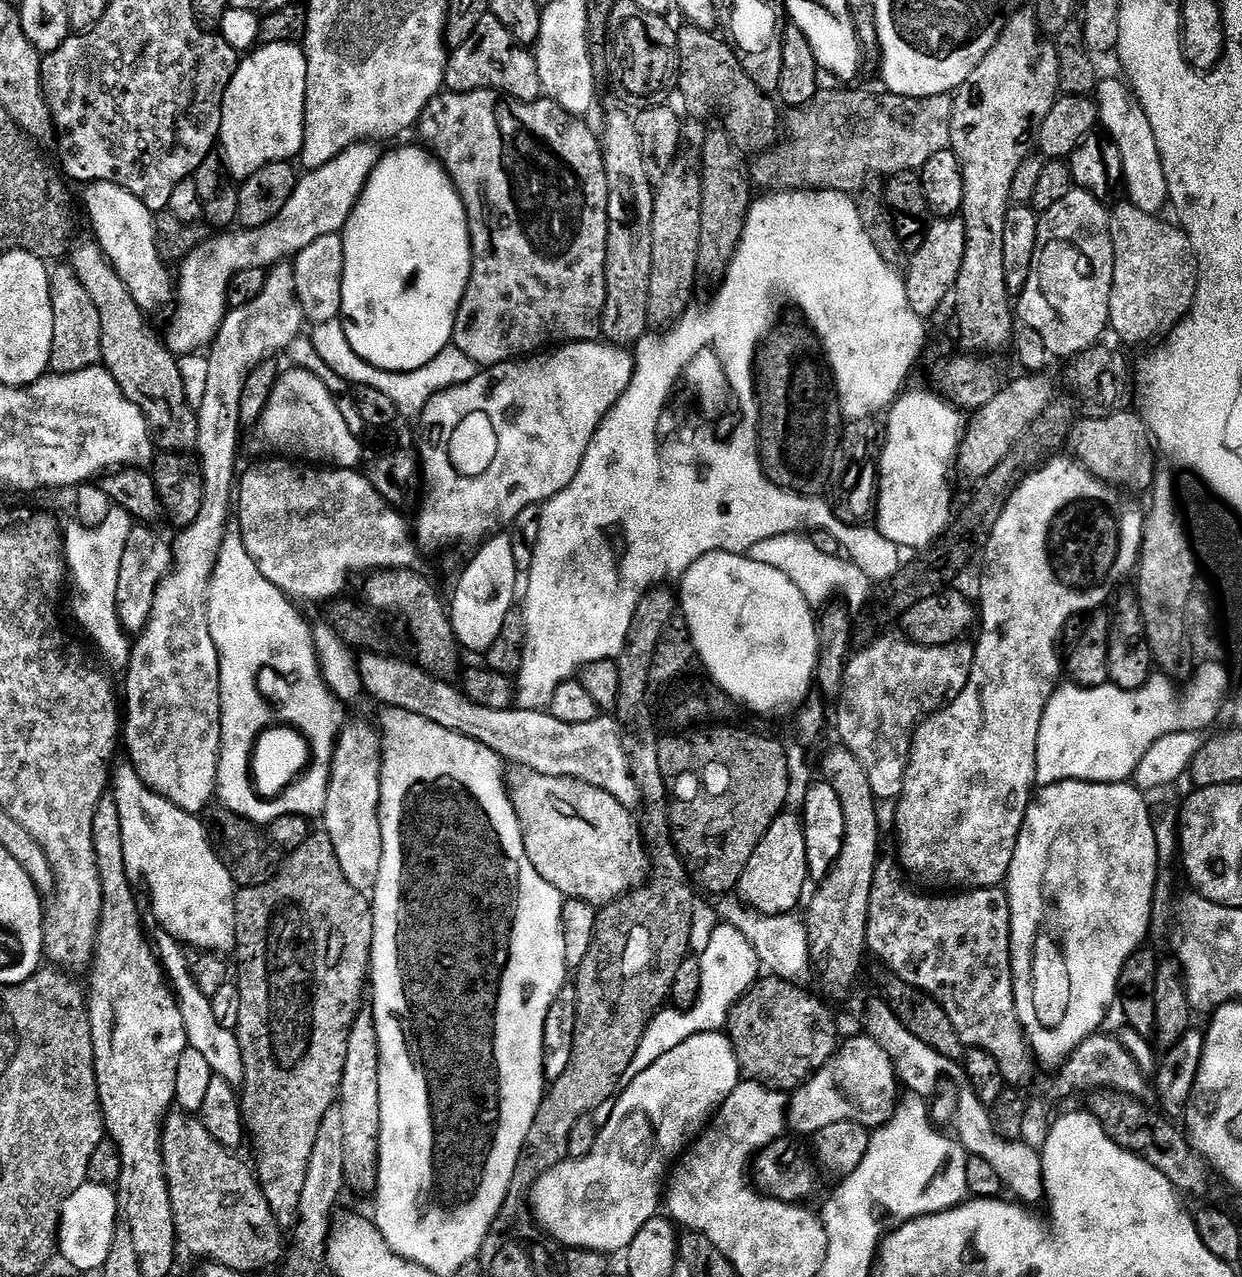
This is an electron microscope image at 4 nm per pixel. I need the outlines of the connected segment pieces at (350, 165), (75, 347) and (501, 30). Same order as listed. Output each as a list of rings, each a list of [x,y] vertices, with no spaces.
[[[367,141],[352,144],[330,162],[310,173],[301,175],[296,183],[290,202],[282,208],[277,218],[271,219],[266,226],[248,229],[248,236],[256,236],[258,263],[270,268],[281,263],[286,255],[299,253],[311,242],[330,233],[341,233],[348,224],[361,193],[379,163],[380,152]]]
[[[71,267],[55,269],[54,272],[54,307],[56,310],[56,350],[52,357],[52,368],[57,373],[77,372],[97,367],[103,361],[102,350],[102,314],[98,306],[76,277]]]
[[[491,14],[481,17],[466,42],[451,49],[447,75],[460,90],[491,86],[497,90],[507,90],[517,100],[538,100],[542,96],[535,55],[517,41],[500,19]]]

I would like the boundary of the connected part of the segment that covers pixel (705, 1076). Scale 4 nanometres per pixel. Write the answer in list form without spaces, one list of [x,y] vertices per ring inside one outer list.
[[[723,1031],[699,1033],[686,1039],[686,1042],[682,1042],[680,1046],[675,1046],[674,1050],[664,1054],[662,1058],[658,1059],[658,1062],[654,1062],[644,1072],[636,1072],[627,1087],[619,1093],[611,1119],[617,1125],[622,1126],[628,1115],[645,1115],[652,1128],[654,1147],[656,1146],[664,1156],[677,1155],[676,1157],[679,1157],[689,1147],[690,1141],[699,1137],[702,1129],[723,1104],[724,1098],[729,1096],[742,1082],[740,1068],[742,1069],[742,1057],[731,1035],[725,1034]]]

